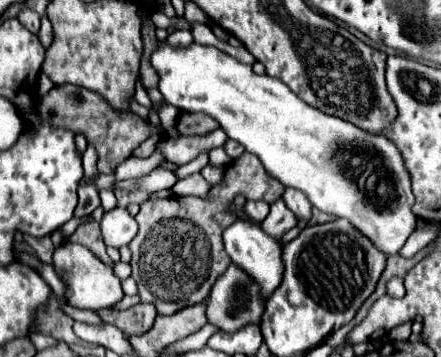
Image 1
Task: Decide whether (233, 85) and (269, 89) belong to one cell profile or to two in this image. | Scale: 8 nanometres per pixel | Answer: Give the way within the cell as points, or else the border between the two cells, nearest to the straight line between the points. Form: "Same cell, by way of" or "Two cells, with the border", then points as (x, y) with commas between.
Same cell, by way of (268, 86)

